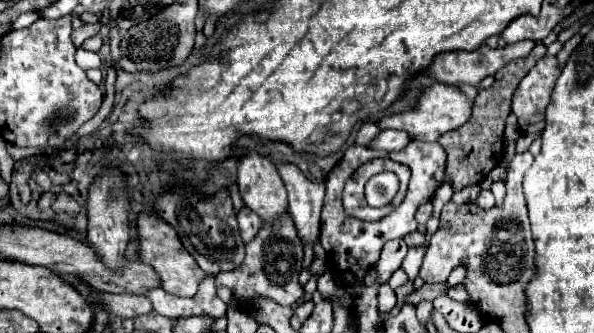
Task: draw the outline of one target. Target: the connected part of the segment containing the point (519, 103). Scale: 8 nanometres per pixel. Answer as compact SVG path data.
M544 56L522 78L512 100L512 112L518 116L518 126L524 130L524 134L544 130L544 112L550 100L552 86L558 80L560 72L562 68L558 66L556 56Z

